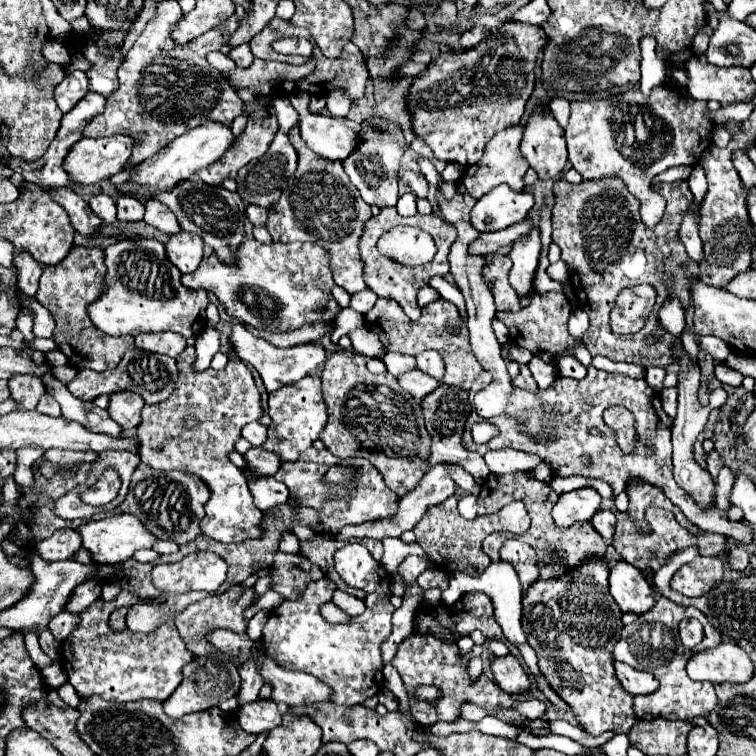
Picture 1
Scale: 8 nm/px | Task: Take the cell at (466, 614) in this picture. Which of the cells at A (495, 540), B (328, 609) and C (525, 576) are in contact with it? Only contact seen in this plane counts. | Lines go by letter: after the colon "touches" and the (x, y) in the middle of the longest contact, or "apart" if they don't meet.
A: apart
B: apart
C: apart

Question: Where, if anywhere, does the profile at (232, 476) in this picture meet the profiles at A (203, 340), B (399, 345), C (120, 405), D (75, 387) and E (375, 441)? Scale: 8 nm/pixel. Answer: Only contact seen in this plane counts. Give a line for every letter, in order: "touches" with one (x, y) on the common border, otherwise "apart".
A: touches (194, 361)
B: apart
C: touches (140, 415)
D: touches (174, 386)
E: apart

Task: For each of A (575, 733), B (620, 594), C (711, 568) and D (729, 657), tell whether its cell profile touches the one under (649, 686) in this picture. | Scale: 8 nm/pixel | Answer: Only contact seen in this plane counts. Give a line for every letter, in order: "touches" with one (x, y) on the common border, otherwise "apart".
A: apart
B: apart
C: apart
D: apart

